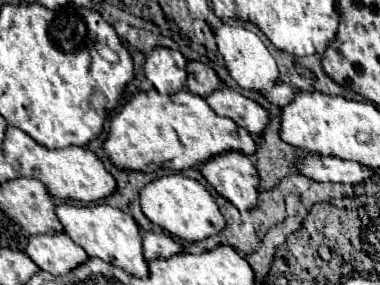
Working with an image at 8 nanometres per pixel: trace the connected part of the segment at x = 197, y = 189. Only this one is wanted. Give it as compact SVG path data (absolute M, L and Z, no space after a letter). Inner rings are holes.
M168 174L146 184L140 190L140 206L152 224L186 242L198 242L224 230L224 216L220 214L210 192L198 180L182 174Z

